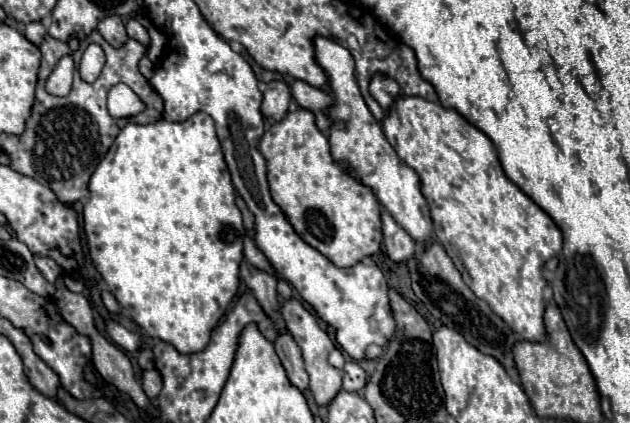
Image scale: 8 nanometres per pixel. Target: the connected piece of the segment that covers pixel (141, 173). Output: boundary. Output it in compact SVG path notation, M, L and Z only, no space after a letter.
M197 112L185 122L167 122L167 120L157 120L153 124L127 124L115 138L113 146L105 154L105 158L99 162L95 168L91 182L89 182L89 200L83 208L83 232L87 238L87 250L93 266L101 274L101 280L107 284L109 292L117 298L119 304L129 308L131 318L151 336L151 338L161 338L165 342L171 342L181 354L195 354L205 350L209 344L209 336L213 326L223 318L223 314L229 308L229 302L237 294L239 288L239 262L243 258L243 220L241 212L235 206L235 190L231 184L231 174L229 168L223 160L221 144L215 134L215 122L209 114Z

